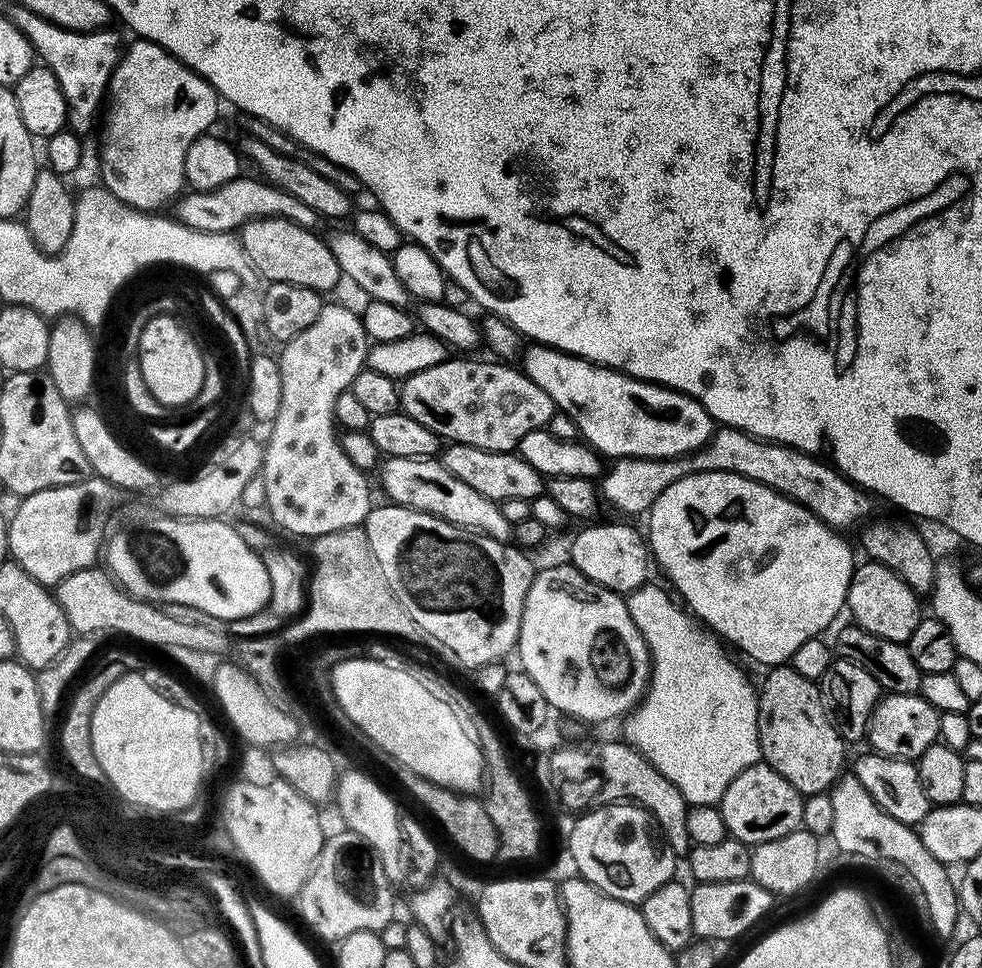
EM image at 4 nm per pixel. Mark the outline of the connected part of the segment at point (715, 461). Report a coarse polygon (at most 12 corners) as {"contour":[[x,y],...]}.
{"contour":[[727,426],[686,456],[621,456],[603,503],[647,513],[695,472],[733,472],[837,530],[873,497],[831,463]]}

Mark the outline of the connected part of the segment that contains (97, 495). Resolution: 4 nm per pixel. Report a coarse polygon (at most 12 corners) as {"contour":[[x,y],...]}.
{"contour":[[89,478],[38,490],[7,521],[39,584],[93,567],[114,508]]}

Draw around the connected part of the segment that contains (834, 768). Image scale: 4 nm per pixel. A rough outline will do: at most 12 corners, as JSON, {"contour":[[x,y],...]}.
{"contour":[[772,666],[758,688],[763,763],[803,797],[845,771],[817,681]]}

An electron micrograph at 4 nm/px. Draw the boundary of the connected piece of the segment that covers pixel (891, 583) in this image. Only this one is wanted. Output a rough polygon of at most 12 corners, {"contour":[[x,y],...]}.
{"contour":[[864,562],[852,574],[847,615],[907,644],[921,597],[894,570]]}

